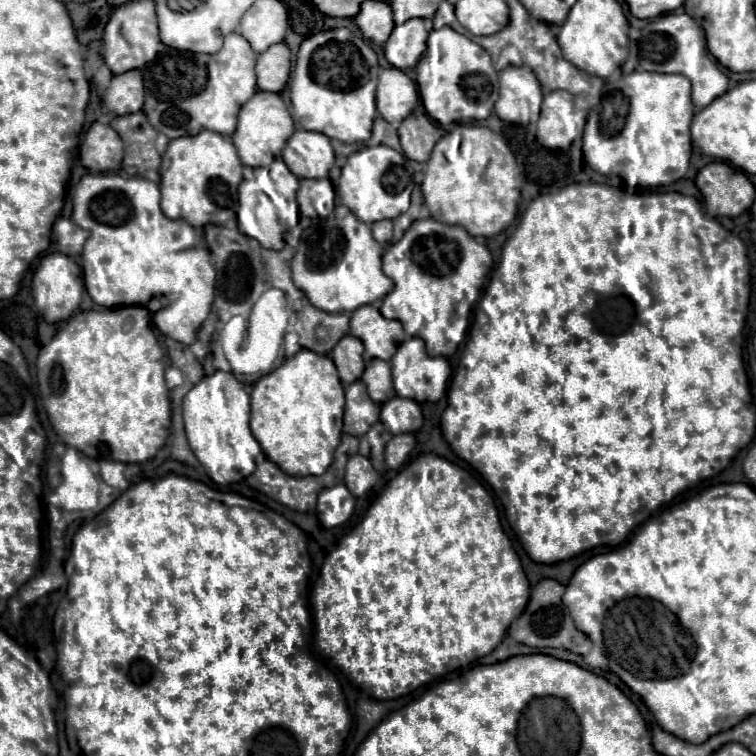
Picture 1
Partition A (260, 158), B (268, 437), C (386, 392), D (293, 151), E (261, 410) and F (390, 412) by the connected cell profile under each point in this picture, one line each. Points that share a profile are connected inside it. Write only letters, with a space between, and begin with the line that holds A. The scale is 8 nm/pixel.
A
B E
C
D
F

